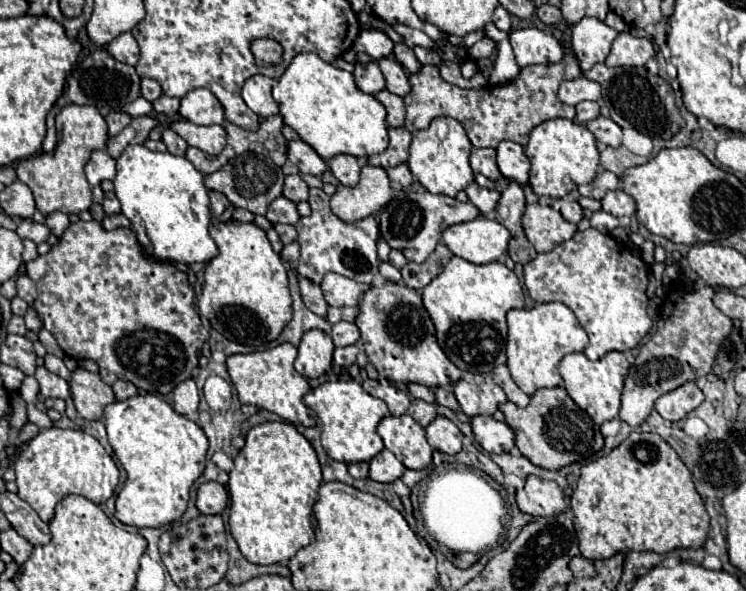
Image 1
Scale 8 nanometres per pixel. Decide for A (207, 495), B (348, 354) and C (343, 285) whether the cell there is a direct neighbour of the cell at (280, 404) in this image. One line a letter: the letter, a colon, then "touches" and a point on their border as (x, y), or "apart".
A: apart
B: apart
C: apart

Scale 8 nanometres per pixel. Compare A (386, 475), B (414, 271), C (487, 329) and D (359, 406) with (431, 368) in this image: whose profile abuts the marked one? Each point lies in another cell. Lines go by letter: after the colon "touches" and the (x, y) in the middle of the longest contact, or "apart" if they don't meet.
A: apart
B: touches (410, 286)
C: touches (436, 336)
D: apart

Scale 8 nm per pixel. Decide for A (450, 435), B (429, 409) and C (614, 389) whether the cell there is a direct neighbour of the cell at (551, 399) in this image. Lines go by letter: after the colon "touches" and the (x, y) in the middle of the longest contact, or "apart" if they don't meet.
A: apart
B: apart
C: touches (579, 406)

